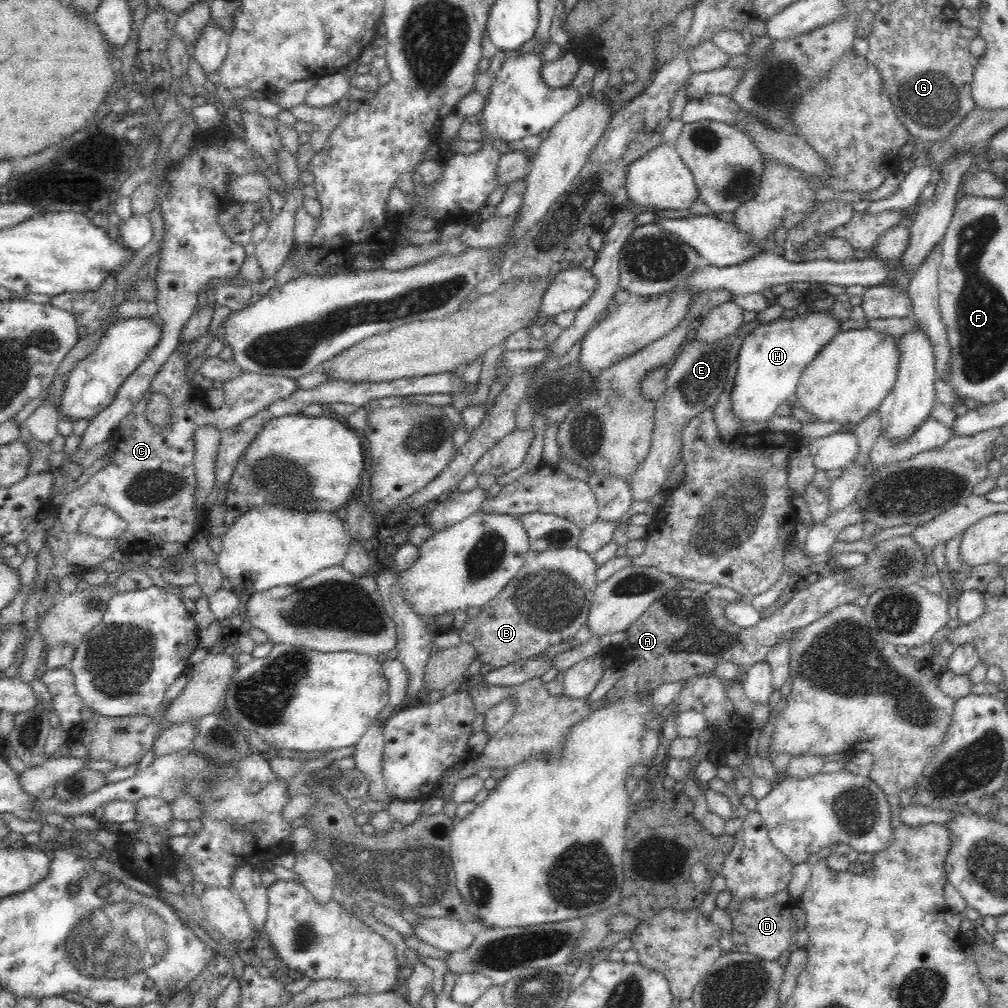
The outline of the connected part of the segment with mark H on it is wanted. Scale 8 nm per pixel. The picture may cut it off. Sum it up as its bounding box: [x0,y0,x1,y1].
[729,311,838,425]

